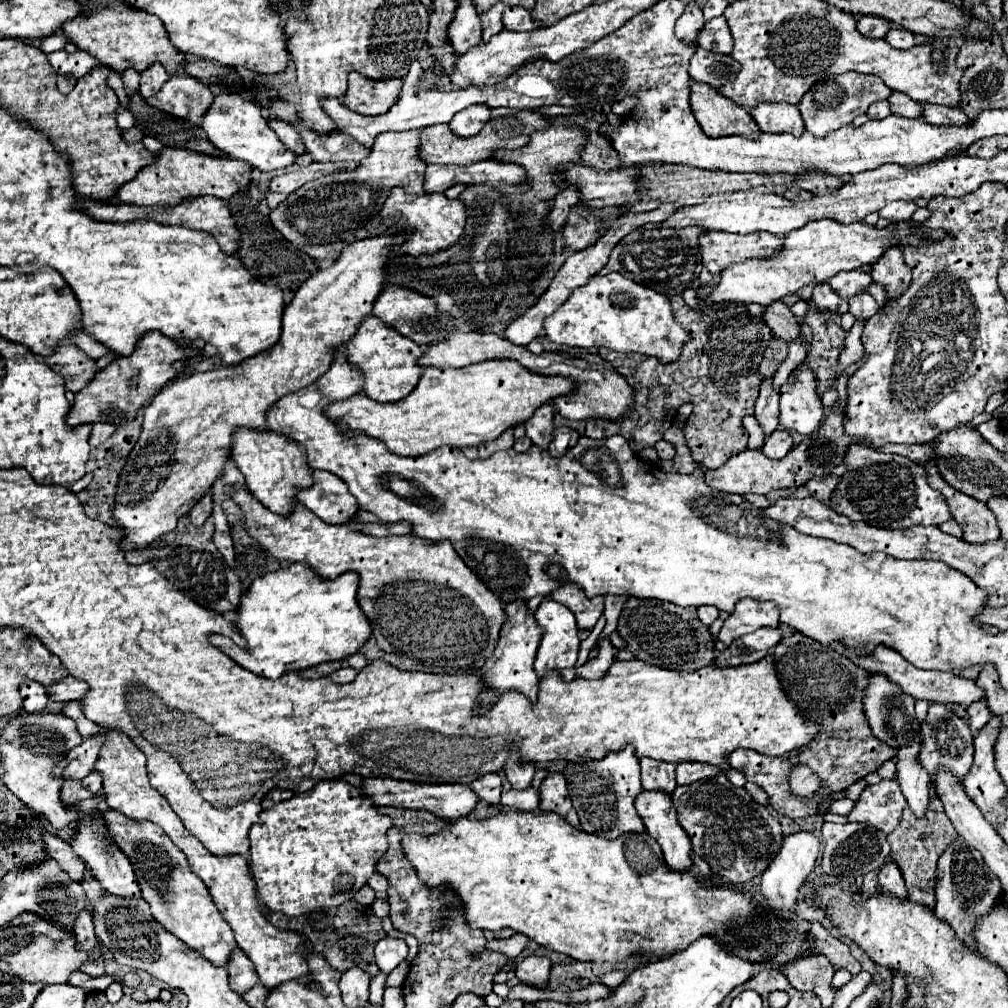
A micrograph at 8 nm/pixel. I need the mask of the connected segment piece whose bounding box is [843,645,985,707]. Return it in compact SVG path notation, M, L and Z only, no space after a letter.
M843 647L843 655L851 657L859 667L863 667L865 671L869 673L883 673L887 675L893 683L897 683L903 693L915 697L915 699L925 699L929 703L943 703L943 705L963 705L963 707L969 707L971 703L979 701L979 699L985 699L985 691L981 687L975 685L975 681L971 679L963 679L959 675L953 675L953 673L945 673L945 671L925 671L925 669L915 669L909 661L905 661L897 651L889 649L889 647L877 647L871 655L865 655L865 657L859 657L855 655L855 651L851 649L845 649Z

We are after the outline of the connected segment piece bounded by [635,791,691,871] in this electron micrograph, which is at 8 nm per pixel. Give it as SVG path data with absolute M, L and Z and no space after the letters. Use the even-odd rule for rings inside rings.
M643 791L635 799L635 807L647 833L661 845L667 867L671 871L687 871L691 867L691 841L679 827L671 795L665 791Z

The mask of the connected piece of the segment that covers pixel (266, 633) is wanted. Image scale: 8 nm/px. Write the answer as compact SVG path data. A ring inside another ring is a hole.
M293 563L287 569L255 579L241 597L235 623L247 639L247 651L223 635L211 635L211 643L241 667L269 679L325 661L343 661L373 637L371 623L357 603L357 589L359 575L355 575L355 571L327 579L303 563Z

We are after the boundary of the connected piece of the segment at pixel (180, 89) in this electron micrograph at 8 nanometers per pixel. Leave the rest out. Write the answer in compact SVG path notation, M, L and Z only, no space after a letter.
M173 75L157 95L147 99L147 103L169 115L201 125L201 117L207 113L207 107L211 107L211 99L213 93L199 79Z

